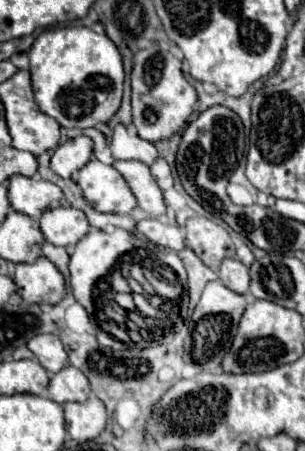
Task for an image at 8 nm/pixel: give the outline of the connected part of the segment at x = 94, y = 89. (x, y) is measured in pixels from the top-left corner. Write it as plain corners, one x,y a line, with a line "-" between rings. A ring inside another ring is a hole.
70,26
60,30
42,32
28,52
30,76
34,98
40,110
52,116
64,128
92,128
100,122
108,122
120,108
122,88
124,88
124,66
122,56
114,42
106,34
96,34
86,26

